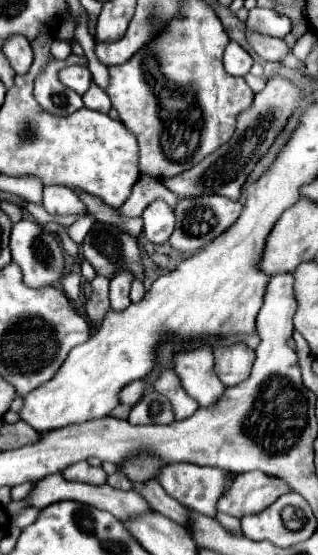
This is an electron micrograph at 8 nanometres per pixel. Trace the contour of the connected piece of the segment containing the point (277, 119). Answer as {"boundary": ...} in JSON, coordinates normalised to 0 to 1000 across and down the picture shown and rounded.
{"boundary":[[[877,137],[852,141],[833,162],[802,169],[796,195],[764,202],[745,213],[745,234],[733,249],[708,263],[695,263],[682,274],[651,281],[638,292],[607,299],[601,306],[513,324],[513,335],[525,335],[557,357],[626,357],[645,350],[695,350],[726,360],[752,360],[752,346],[758,346],[770,321],[783,317],[808,288],[846,270],[871,241],[890,234],[903,213],[940,191],[940,180],[947,180],[947,162],[928,151]]]}

